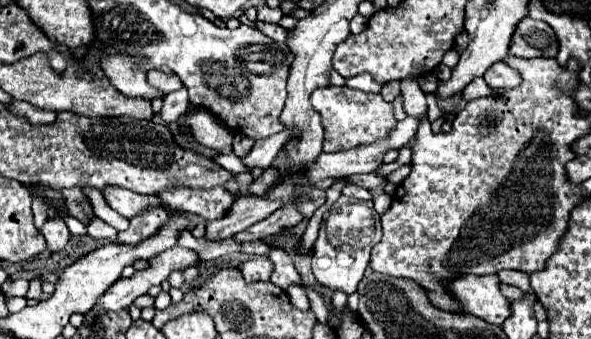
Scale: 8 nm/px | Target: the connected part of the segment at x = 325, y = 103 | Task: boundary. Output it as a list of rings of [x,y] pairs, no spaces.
[[[325,86],[311,94],[311,100],[319,100],[319,114],[325,128],[325,152],[353,150],[357,146],[373,144],[375,140],[389,138],[389,132],[397,126],[393,104],[383,100],[379,94],[367,94],[353,88]]]

